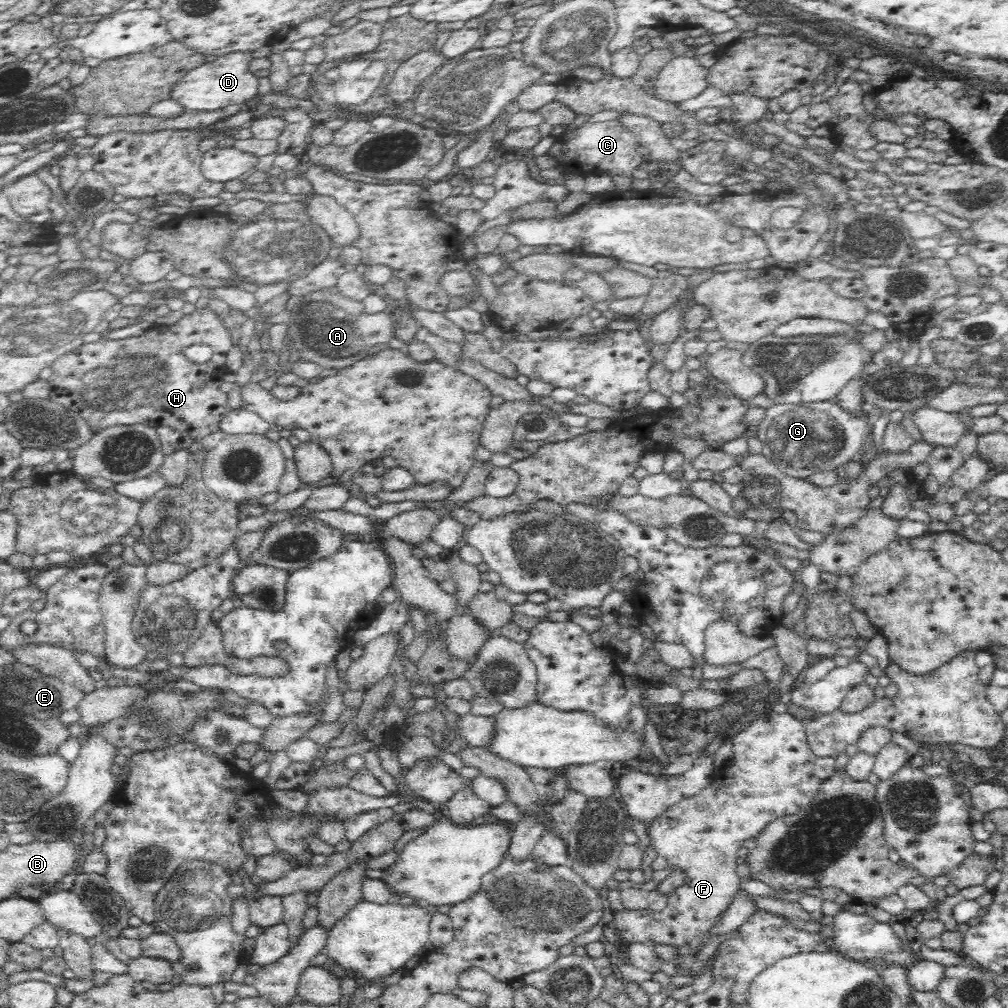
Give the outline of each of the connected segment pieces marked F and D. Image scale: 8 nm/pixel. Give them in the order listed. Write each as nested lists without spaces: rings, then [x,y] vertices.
[[[767,711],[729,741],[732,743],[734,756],[731,758],[732,764],[722,772],[724,778],[716,778],[718,780],[716,794],[698,792],[674,804],[650,824],[652,825],[650,846],[658,850],[658,855],[666,857],[670,866],[686,873],[679,888],[667,895],[667,905],[664,910],[653,912],[648,908],[642,910],[625,908],[614,911],[613,922],[616,924],[618,936],[622,935],[621,945],[652,940],[658,945],[672,944],[680,948],[682,944],[688,944],[692,951],[700,950],[708,942],[711,928],[723,916],[730,901],[740,890],[741,880],[736,868],[738,868],[737,853],[742,848],[743,842],[749,838],[753,839],[769,822],[804,809],[804,806],[808,806],[818,795],[823,780],[816,778],[814,774],[816,756],[808,746],[805,722],[791,716],[791,711],[785,714]]]
[[[251,51],[229,52],[228,54],[209,60],[205,65],[198,66],[187,72],[171,90],[169,98],[193,111],[213,111],[233,104],[249,105],[258,95],[258,79],[248,65],[253,59]]]

